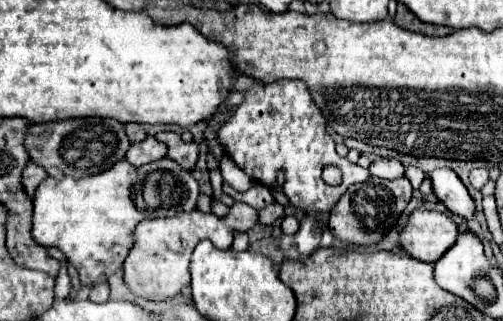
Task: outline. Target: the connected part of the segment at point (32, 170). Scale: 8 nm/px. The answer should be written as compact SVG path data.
M30 161L22 173L22 183L24 183L24 189L26 193L32 197L36 193L36 187L48 177L48 173L40 167L40 165L34 165L34 161Z

